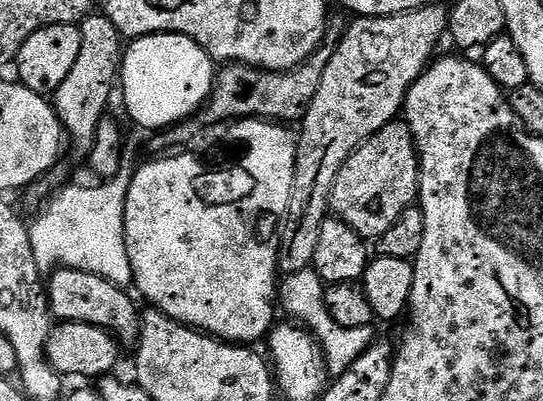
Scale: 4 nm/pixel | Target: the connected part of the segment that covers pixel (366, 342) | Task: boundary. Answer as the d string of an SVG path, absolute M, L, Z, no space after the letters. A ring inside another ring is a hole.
M313 268L302 269L298 273L291 273L281 282L280 305L291 313L293 320L299 326L305 327L317 341L322 349L322 358L325 361L326 372L330 375L337 375L348 371L360 355L364 355L366 348L374 344L376 340L375 330L364 327L340 327L332 315L328 315L328 307L324 296L324 282L318 278Z

